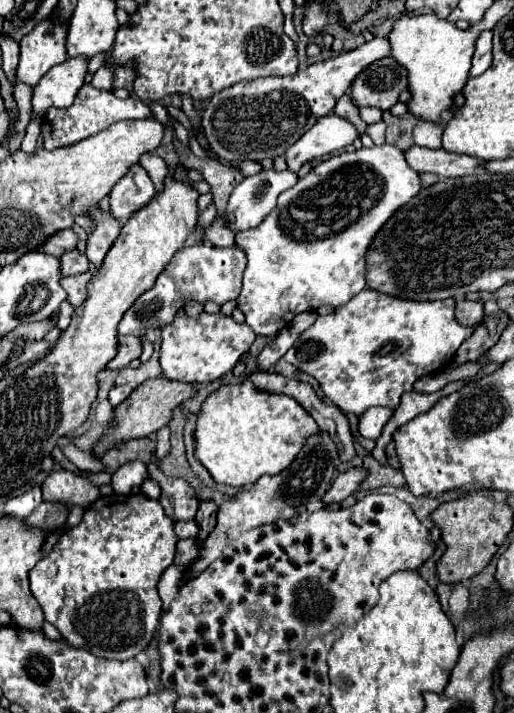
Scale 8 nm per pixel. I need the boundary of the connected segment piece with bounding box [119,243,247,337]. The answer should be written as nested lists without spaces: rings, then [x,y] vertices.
[[[205,243],[185,245],[161,271],[157,283],[135,301],[135,307],[131,307],[127,315],[123,315],[123,323],[119,323],[119,335],[143,337],[147,329],[161,329],[163,325],[171,323],[189,301],[197,301],[201,305],[205,305],[207,301],[213,301],[217,305],[235,301],[241,293],[241,277],[245,263],[247,257],[237,245],[225,249]]]

